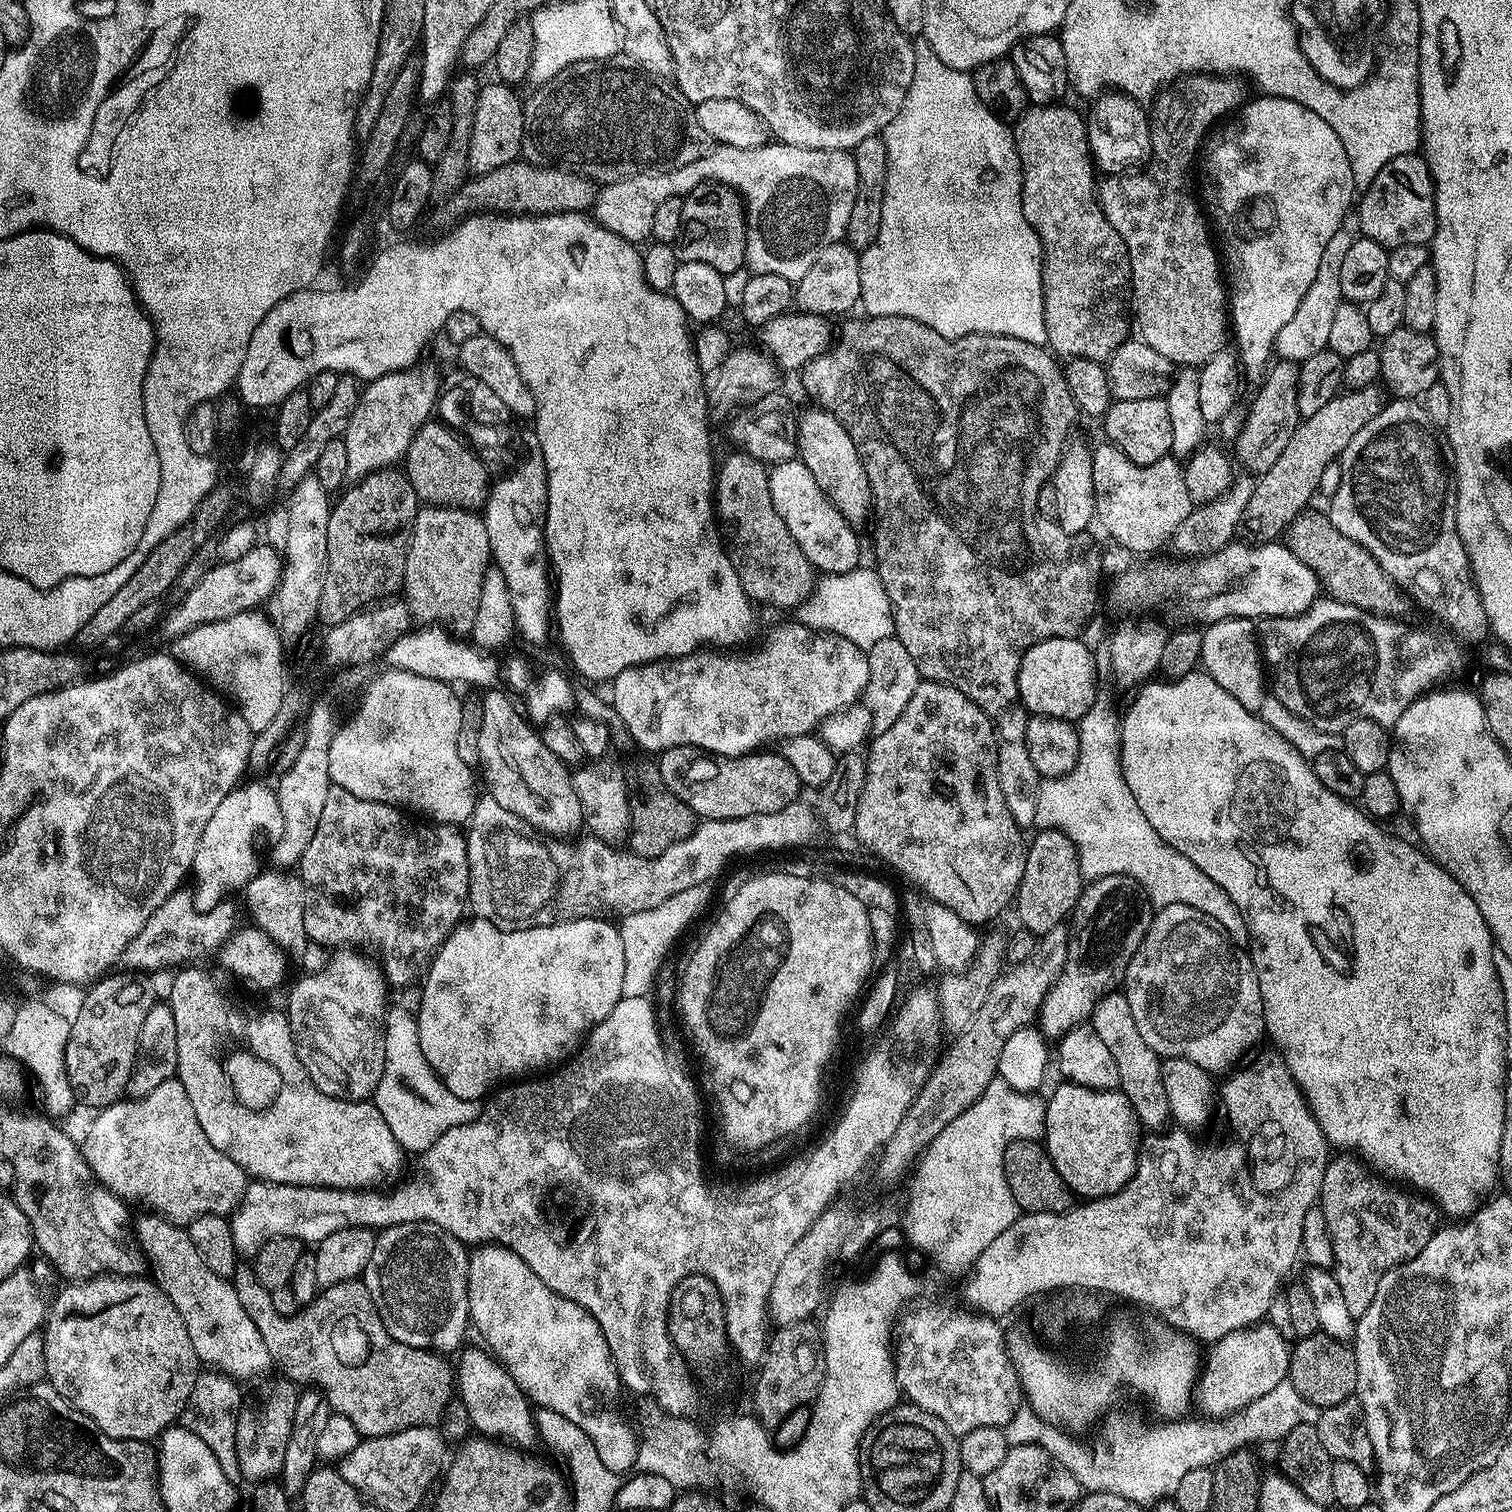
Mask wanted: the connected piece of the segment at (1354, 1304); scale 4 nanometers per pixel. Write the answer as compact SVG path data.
M1336 1154L1332 1161L1324 1164L1318 1207L1322 1214L1326 1214L1326 1226L1334 1250L1334 1275L1338 1290L1342 1290L1342 1302L1346 1302L1346 1310L1350 1310L1353 1318L1366 1314L1370 1302L1374 1302L1374 1290L1378 1290L1382 1274L1422 1254L1422 1246L1430 1242L1441 1223L1441 1213L1431 1199L1385 1178L1355 1154Z

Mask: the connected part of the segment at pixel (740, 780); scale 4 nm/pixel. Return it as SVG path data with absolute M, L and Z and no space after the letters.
M674 746L670 750L659 753L658 763L662 782L673 794L698 818L704 820L733 820L734 818L750 818L754 814L774 814L774 810L782 810L782 806L797 803L796 796L802 791L798 774L794 774L794 766L790 766L787 755L772 750L757 750L747 756L713 756L711 752L702 752L690 746Z

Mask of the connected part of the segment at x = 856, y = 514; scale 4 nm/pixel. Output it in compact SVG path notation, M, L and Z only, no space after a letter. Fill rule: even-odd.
M808 406L804 413L800 416L800 421L794 424L794 439L796 442L796 456L806 466L806 470L810 470L810 474L814 474L814 482L818 482L818 486L826 494L826 498L830 498L832 505L840 511L842 518L846 518L849 524L860 526L864 519L870 516L870 493L867 487L868 479L866 472L860 462L854 442L850 438L847 430L838 422L838 418L834 418L830 413L824 411L819 406Z

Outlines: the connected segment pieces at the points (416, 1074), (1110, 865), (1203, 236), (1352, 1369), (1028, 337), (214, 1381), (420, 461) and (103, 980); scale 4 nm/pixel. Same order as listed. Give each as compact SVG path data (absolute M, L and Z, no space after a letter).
M389 1007L384 1014L382 1031L384 1069L374 1093L374 1103L401 1149L408 1151L409 1148L412 1154L422 1153L434 1146L446 1130L454 1130L454 1126L462 1126L478 1118L481 1101L450 1094L450 1090L446 1090L446 1086L436 1077L430 1062L426 1062L426 1054L422 1054L422 1042L418 1038L418 1022L411 1011L408 1013L404 1008Z
M1100 650L1094 656L1096 662L1096 693L1094 694L1094 706L1086 710L1086 714L1078 721L1080 734L1080 757L1075 766L1065 776L1059 778L1048 778L1043 781L1038 790L1038 810L1035 827L1043 830L1045 828L1058 828L1061 832L1071 838L1076 844L1080 854L1080 874L1085 881L1091 882L1098 878L1107 876L1129 876L1138 881L1146 890L1148 899L1151 900L1153 909L1159 910L1171 904L1182 906L1194 906L1194 910L1202 910L1202 914L1210 914L1222 930L1232 941L1241 946L1248 944L1248 927L1234 902L1230 902L1230 894L1218 886L1190 858L1178 854L1162 838L1158 838L1158 830L1146 822L1142 810L1136 808L1134 794L1124 781L1124 775L1120 772L1120 722L1121 713L1116 712L1116 704L1112 701L1112 688L1114 689L1114 677L1112 674L1112 663L1107 651Z
M1216 78L1193 80L1196 81L1192 84L1192 92L1164 90L1155 99L1156 109L1150 112L1152 156L1143 171L1109 175L1105 179L1108 181L1105 184L1103 181L1098 188L1100 205L1110 226L1114 226L1122 242L1126 242L1132 271L1130 304L1136 307L1134 324L1140 327L1139 339L1150 346L1150 350L1158 350L1158 354L1173 366L1202 366L1214 354L1225 351L1227 344L1224 343L1230 340L1230 301L1222 279L1222 260L1210 237L1210 228L1197 197L1188 193L1188 171L1191 168L1193 171L1204 137L1221 119L1219 116L1231 110L1232 92Z
M1319 1332L1301 1337L1296 1344L1289 1353L1288 1377L1302 1398L1323 1410L1355 1395L1357 1360L1355 1351L1347 1343Z
M917 39L912 49L914 79L910 82L910 90L906 90L906 102L902 102L902 110L894 114L894 119L884 127L882 133L886 142L886 194L882 198L882 230L878 230L876 243L860 252L860 304L868 316L914 318L914 322L922 322L922 326L930 326L930 330L938 330L938 334L951 340L970 334L994 334L1030 344L1047 345L1042 294L1044 251L1038 234L1022 214L1022 166L1016 156L1013 129L1005 121L999 120L978 98L971 75L962 70L954 70L954 66L946 66L946 62L934 54L928 40Z
M219 1370L201 1371L200 1377L194 1382L194 1390L184 1407L182 1417L183 1427L189 1428L202 1442L206 1442L206 1447L210 1454L214 1454L214 1459L218 1461L218 1466L222 1466L222 1474L233 1486L239 1485L244 1480L242 1466L238 1464L238 1446L236 1445L236 1431L238 1430L238 1414L242 1403L242 1391L235 1379L225 1376Z
M443 422L423 424L414 434L408 452L402 458L402 471L410 486L414 486L416 497L425 505L476 510L488 499L490 479L483 462L479 460L481 457L455 434Z
M116 970L101 976L85 991L89 992L71 1021L65 1050L66 1074L81 1105L99 1110L127 1093L138 1050L138 1030L142 1030L146 1014L158 1003L152 980L151 975L135 970Z

